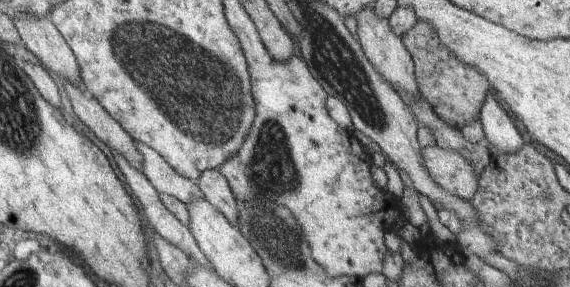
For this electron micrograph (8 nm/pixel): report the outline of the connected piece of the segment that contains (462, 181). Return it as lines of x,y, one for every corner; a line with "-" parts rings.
436,145
422,148
421,155
429,175
441,189
458,198
473,201
480,180
461,152

